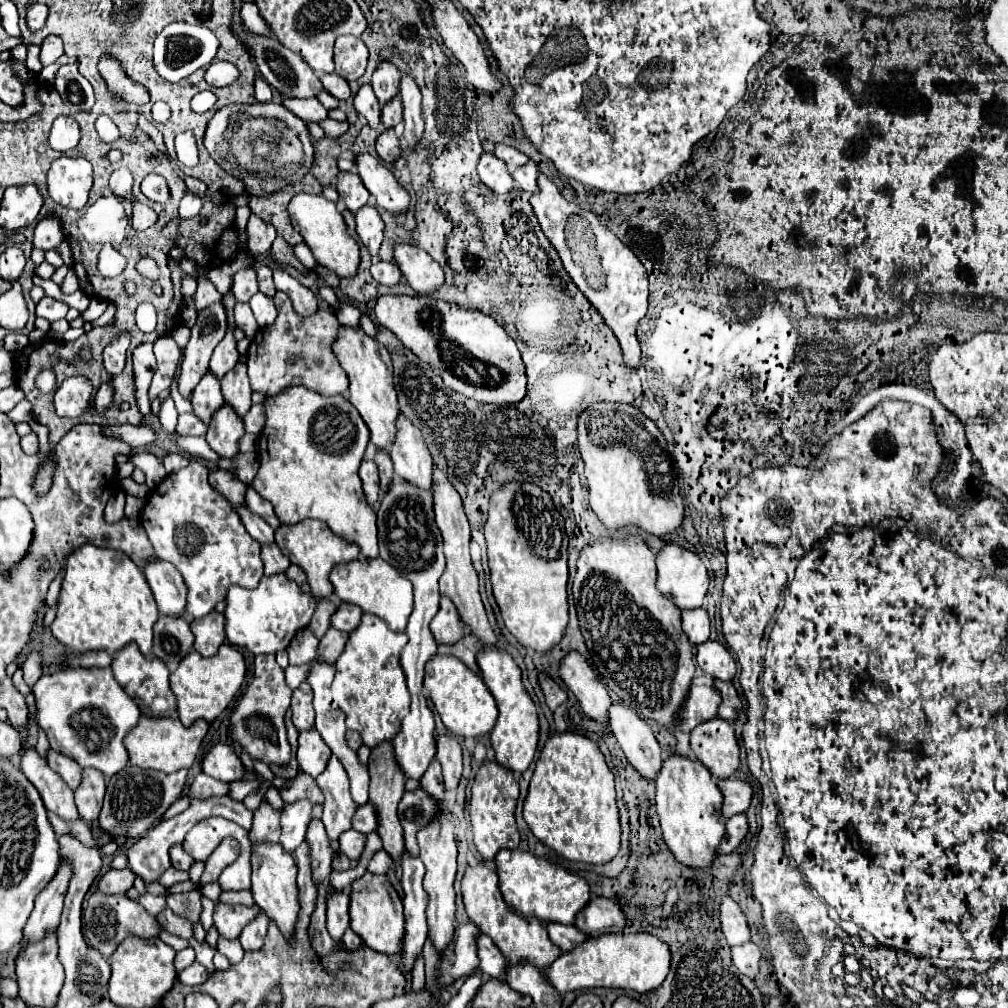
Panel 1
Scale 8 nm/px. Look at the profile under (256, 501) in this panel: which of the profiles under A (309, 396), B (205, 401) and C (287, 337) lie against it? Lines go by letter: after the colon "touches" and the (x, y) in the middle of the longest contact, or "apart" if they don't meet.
A: touches (267, 501)
B: apart
C: apart

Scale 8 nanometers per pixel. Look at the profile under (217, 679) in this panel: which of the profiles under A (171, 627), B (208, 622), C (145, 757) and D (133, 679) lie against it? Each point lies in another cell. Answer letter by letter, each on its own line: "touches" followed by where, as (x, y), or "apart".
A: touches (180, 661)
B: touches (209, 656)
C: touches (194, 721)
D: touches (173, 693)

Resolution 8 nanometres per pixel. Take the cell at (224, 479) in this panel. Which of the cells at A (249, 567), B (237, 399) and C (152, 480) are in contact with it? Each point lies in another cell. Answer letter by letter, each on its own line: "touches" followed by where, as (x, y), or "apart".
A: touches (218, 491)
B: apart
C: apart

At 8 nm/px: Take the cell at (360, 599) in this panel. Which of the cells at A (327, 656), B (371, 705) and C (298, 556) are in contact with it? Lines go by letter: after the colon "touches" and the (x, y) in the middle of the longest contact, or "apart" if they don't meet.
A: apart
B: touches (384, 620)
C: touches (330, 571)

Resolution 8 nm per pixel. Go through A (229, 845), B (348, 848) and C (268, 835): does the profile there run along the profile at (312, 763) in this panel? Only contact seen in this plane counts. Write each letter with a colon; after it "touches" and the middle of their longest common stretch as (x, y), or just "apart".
A: apart
B: apart
C: apart

